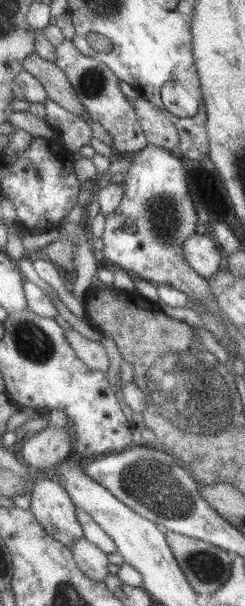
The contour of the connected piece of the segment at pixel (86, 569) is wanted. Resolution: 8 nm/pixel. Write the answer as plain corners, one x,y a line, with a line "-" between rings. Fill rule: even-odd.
86,538
76,541
71,547
78,568
92,580
103,582
109,575
108,555

